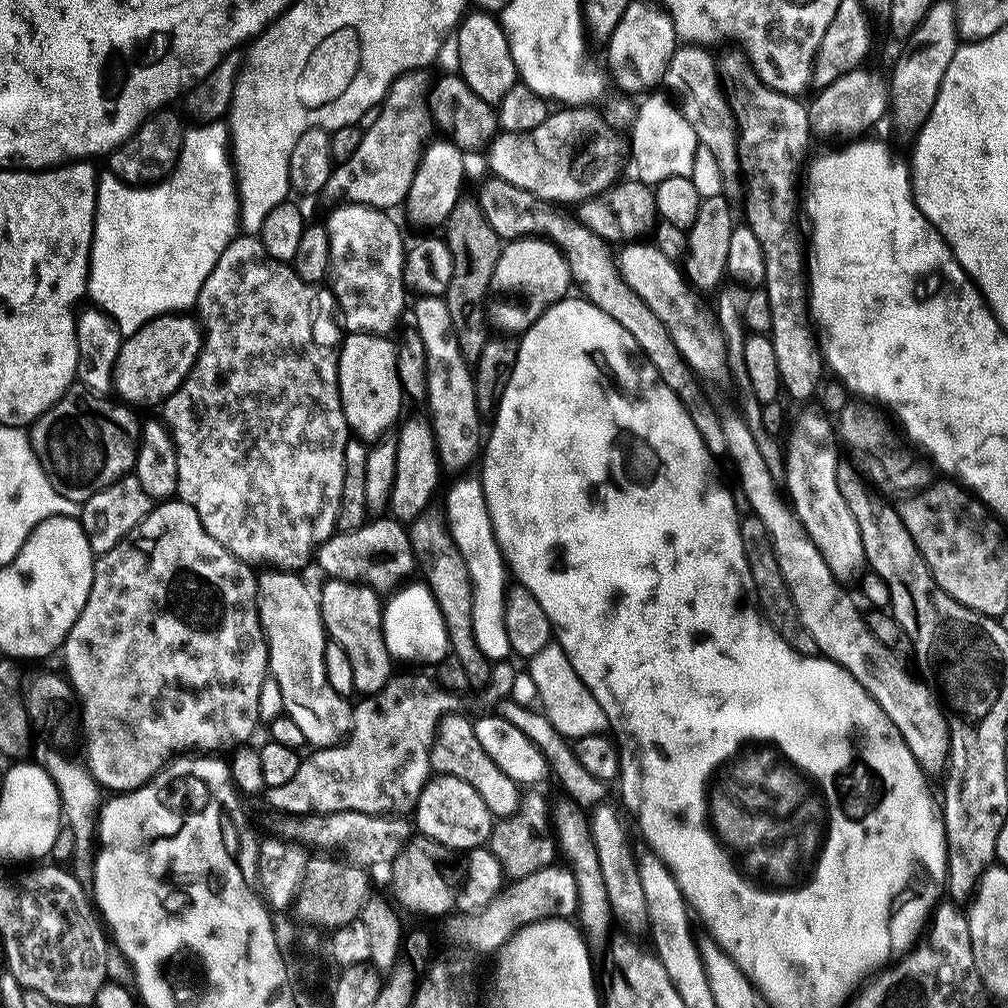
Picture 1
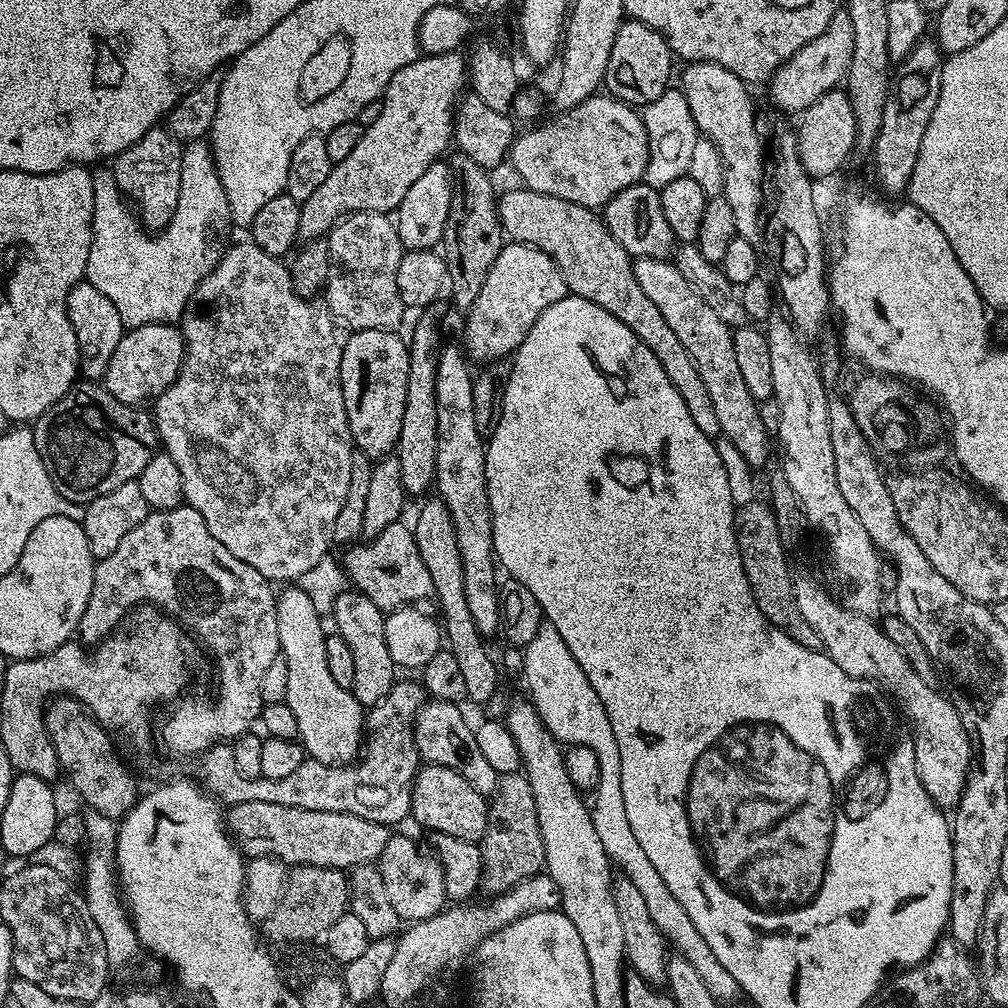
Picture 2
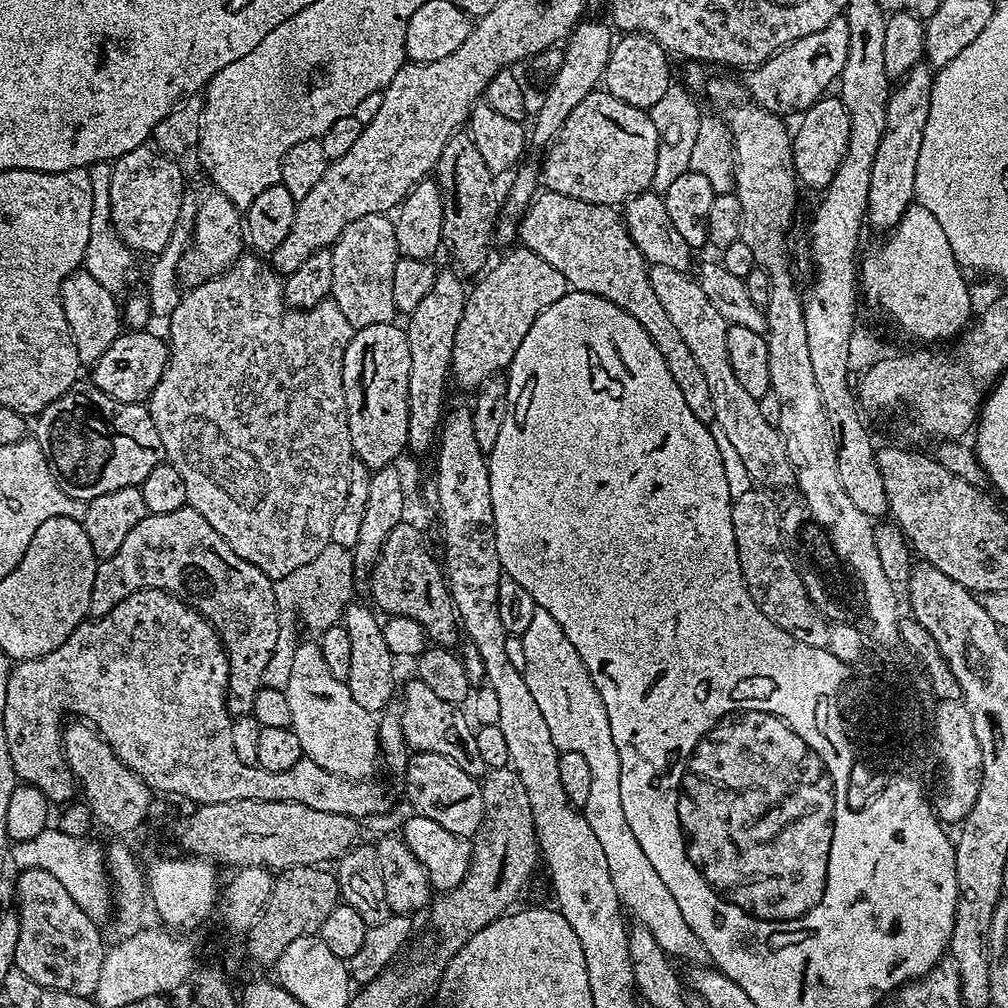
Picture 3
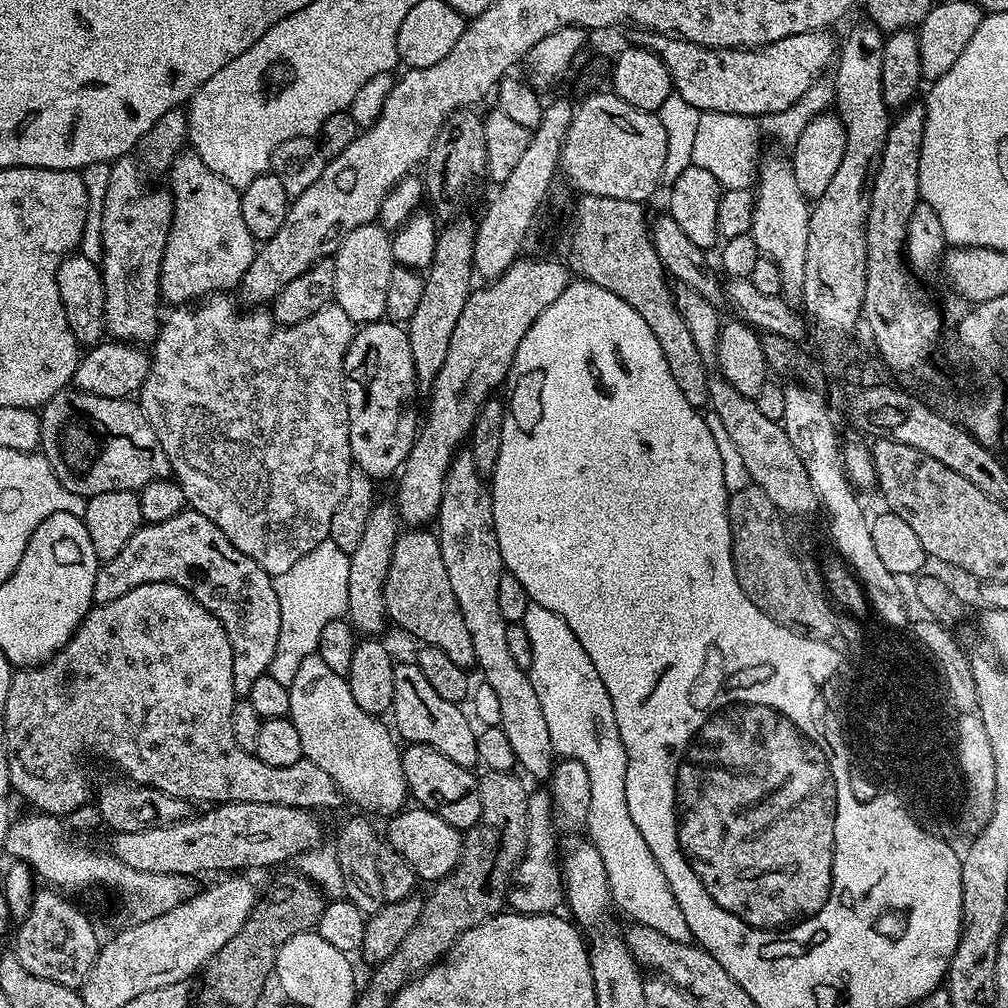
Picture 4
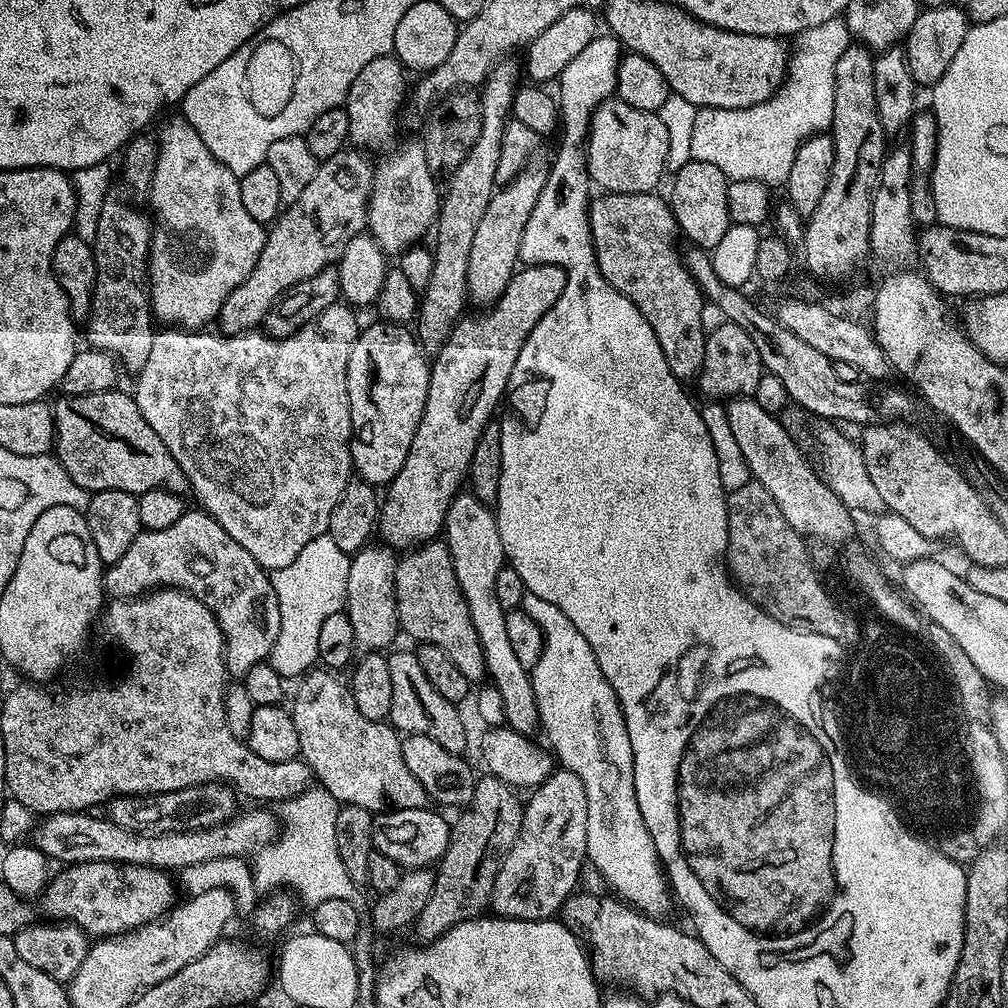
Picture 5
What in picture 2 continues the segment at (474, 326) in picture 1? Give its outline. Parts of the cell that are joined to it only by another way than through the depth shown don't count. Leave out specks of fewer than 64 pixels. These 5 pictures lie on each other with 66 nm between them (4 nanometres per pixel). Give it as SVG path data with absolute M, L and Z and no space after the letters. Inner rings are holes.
M462 151L455 153L456 157L450 160L450 171L454 177L452 182L452 201L444 227L442 241L442 255L448 261L448 279L450 292L452 288L452 300L460 307L460 310L468 309L474 302L478 290L482 288L482 282L486 282L486 274L490 274L490 266L494 266L494 258L504 249L506 237L503 228L500 227L500 210L498 207L498 192L492 189L492 180L489 173L478 162L474 162Z

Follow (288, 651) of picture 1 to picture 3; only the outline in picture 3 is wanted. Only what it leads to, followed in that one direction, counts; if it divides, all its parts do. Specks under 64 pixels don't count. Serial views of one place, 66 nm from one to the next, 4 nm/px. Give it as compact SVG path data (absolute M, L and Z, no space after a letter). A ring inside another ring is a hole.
M319 643L296 644L286 691L291 729L298 734L298 742L302 742L307 759L318 762L322 770L336 772L348 780L366 780L377 775L376 760L378 764L381 755L377 717L362 710L362 706L354 702L347 683L326 670Z

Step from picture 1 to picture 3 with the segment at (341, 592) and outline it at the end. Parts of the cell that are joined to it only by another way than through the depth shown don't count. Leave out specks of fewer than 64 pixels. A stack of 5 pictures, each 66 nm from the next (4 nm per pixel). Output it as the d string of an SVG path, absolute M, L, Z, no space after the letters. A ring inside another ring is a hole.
M356 603L347 604L342 615L342 623L350 636L350 678L346 683L354 702L358 702L362 710L380 714L387 709L384 707L391 700L392 691L396 688L396 668L392 665L394 657L390 646L386 646L381 621L376 621L377 613L367 603Z

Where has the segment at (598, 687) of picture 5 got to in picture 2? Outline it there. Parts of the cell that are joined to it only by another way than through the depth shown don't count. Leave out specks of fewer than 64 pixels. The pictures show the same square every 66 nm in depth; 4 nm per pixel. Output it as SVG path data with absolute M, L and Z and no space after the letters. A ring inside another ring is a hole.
M547 622L541 623L534 638L530 638L530 642L523 645L522 651L522 677L524 676L525 682L528 683L527 695L542 718L544 728L550 730L552 737L560 741L561 745L590 746L590 750L598 754L600 773L591 793L592 800L590 796L590 807L594 830L598 830L602 850L606 850L609 860L619 871L620 868L624 871L621 872L623 879L634 882L638 894L642 894L642 902L646 902L646 910L650 910L654 926L658 926L665 941L673 949L676 947L675 951L688 960L694 970L698 970L702 982L706 982L706 990L710 990L710 994L714 994L714 998L721 1002L739 997L741 991L738 982L734 982L734 977L723 968L722 962L714 958L710 945L702 939L702 934L694 930L690 914L686 914L686 910L682 910L682 902L678 902L678 898L670 894L658 870L650 866L650 858L646 858L638 838L634 838L634 830L630 830L630 822L626 818L626 804L622 802L622 762L618 754L618 742L614 742L610 718L606 718L606 710L598 694L594 694L590 678L586 678L586 674L582 674L582 666L574 662L574 654L570 654L566 642L562 642L562 634L558 634L558 630L554 630L554 626Z

